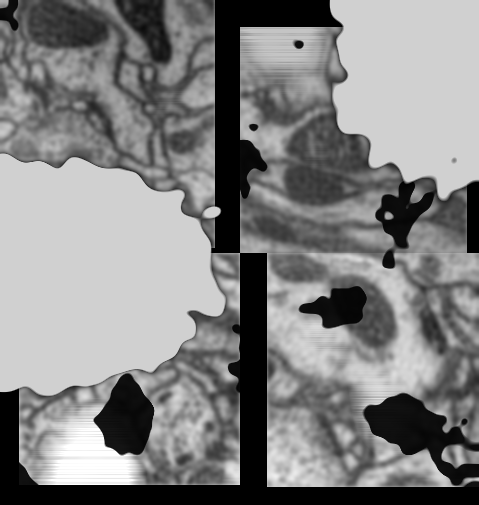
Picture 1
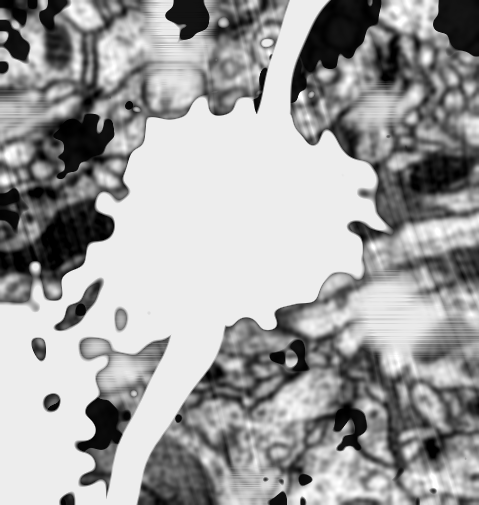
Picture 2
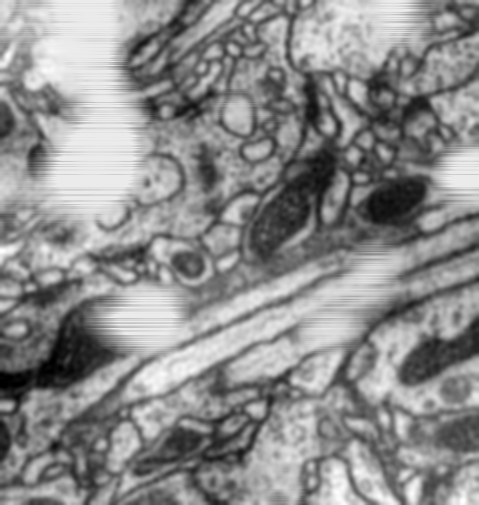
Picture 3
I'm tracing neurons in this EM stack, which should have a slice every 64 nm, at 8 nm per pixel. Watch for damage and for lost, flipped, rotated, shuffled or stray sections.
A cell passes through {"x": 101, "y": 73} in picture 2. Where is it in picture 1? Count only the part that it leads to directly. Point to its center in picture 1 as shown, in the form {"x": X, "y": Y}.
{"x": 80, "y": 50}

